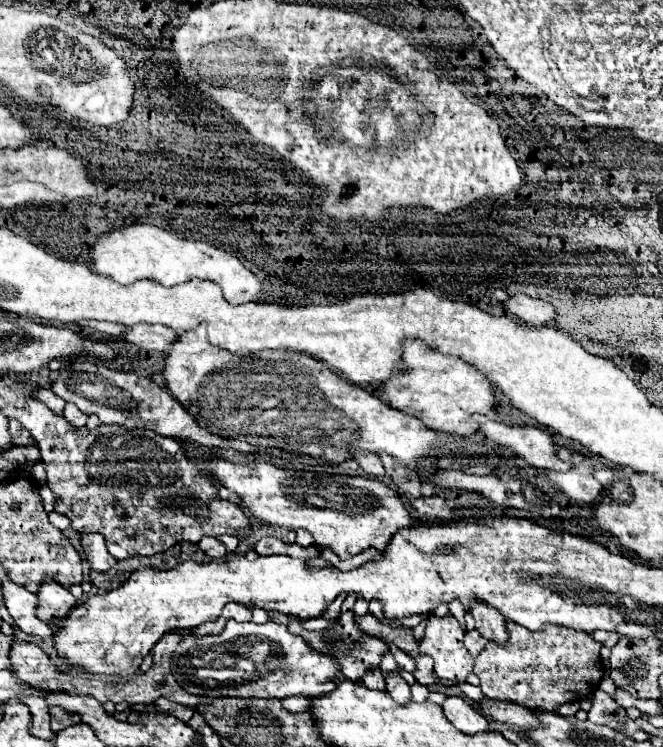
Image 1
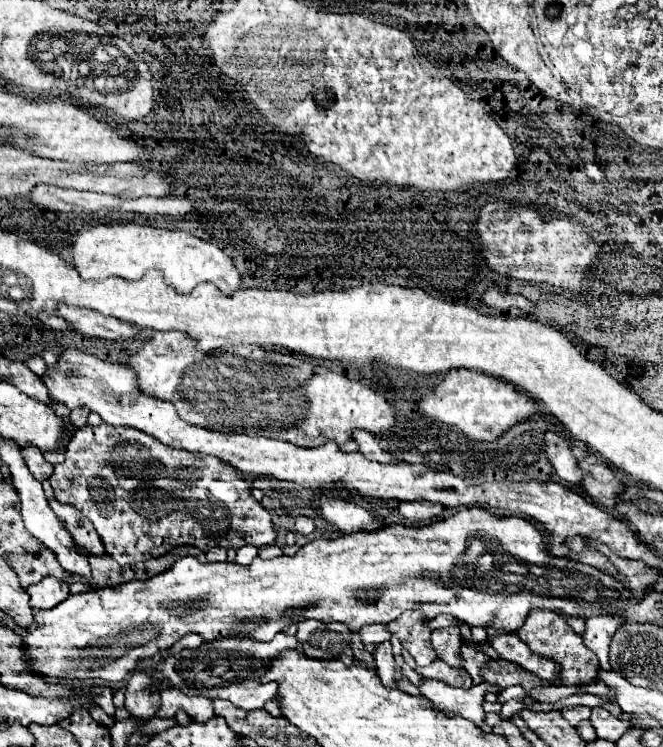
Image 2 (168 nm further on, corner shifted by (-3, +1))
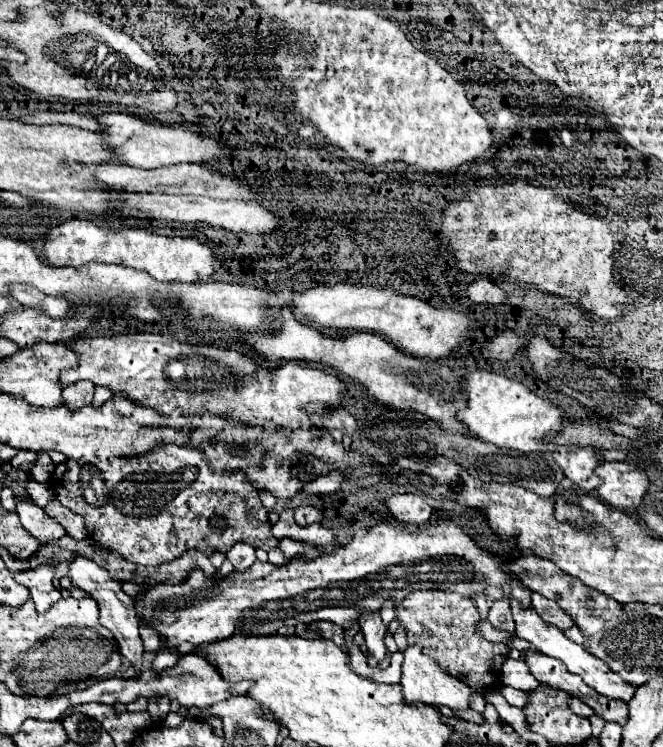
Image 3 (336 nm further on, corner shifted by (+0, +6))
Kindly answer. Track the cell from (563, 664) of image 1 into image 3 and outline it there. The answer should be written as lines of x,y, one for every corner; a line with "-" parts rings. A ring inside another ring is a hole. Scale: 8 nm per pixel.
516,584
516,586
512,586
512,596
520,602
520,606
524,606
524,608
530,608
530,590
524,586
524,584

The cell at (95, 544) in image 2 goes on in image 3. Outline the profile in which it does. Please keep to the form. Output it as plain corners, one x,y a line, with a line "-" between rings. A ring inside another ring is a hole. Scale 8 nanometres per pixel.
28,480
28,496
32,498
34,504
38,504
42,508
54,500
52,488
48,484
40,484
36,480

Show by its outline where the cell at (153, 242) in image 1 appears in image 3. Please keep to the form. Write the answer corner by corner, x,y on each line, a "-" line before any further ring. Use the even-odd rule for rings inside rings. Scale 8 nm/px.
72,218
64,224
52,228
46,238
44,258
52,266
72,266
82,268
90,262
102,264
120,264
130,266
134,270
144,270
152,278
160,282
180,280
180,282
204,282
210,280
214,274
214,266
218,264
218,256
198,242
198,238
184,238
184,236
160,236
150,228
102,228
94,220
80,220

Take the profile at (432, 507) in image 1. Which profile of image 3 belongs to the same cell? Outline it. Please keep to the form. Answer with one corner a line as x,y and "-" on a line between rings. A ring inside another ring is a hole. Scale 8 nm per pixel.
396,494
386,504
392,516
404,524
424,524
432,516
432,506
420,494

